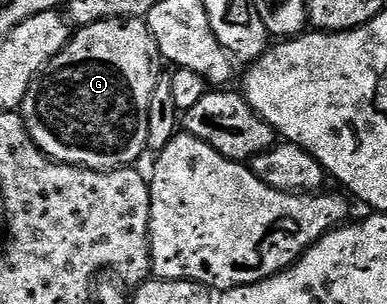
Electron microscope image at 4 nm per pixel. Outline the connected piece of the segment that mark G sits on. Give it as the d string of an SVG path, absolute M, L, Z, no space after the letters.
M109 19L108 21L93 23L87 27L79 27L71 34L70 42L66 44L66 48L50 62L44 74L35 79L34 84L28 89L20 108L22 120L26 123L26 128L34 144L56 163L67 163L70 167L87 167L90 171L116 171L119 167L137 164L137 159L141 155L147 154L148 105L152 105L152 93L156 93L158 88L160 82L158 70L161 67L164 67L164 60L158 51L152 33L142 19Z

